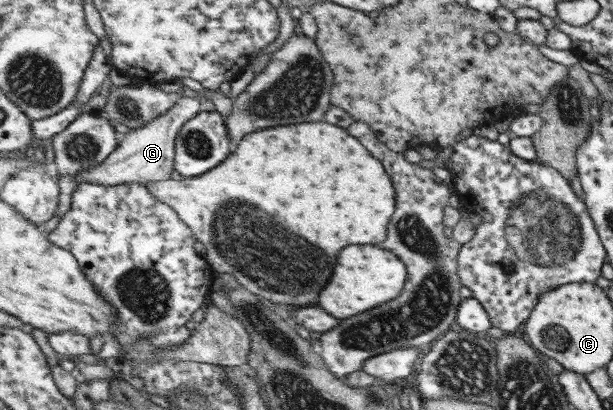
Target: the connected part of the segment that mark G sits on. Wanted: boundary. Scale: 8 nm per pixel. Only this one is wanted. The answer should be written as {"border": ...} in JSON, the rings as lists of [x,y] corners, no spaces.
{"border":[[[181,97],[175,106],[159,115],[154,121],[132,131],[123,137],[115,153],[107,161],[93,168],[81,171],[76,180],[81,183],[95,182],[105,185],[119,185],[132,182],[148,183],[171,179],[171,172],[176,170],[176,142],[181,129],[201,112],[199,99]]]}

